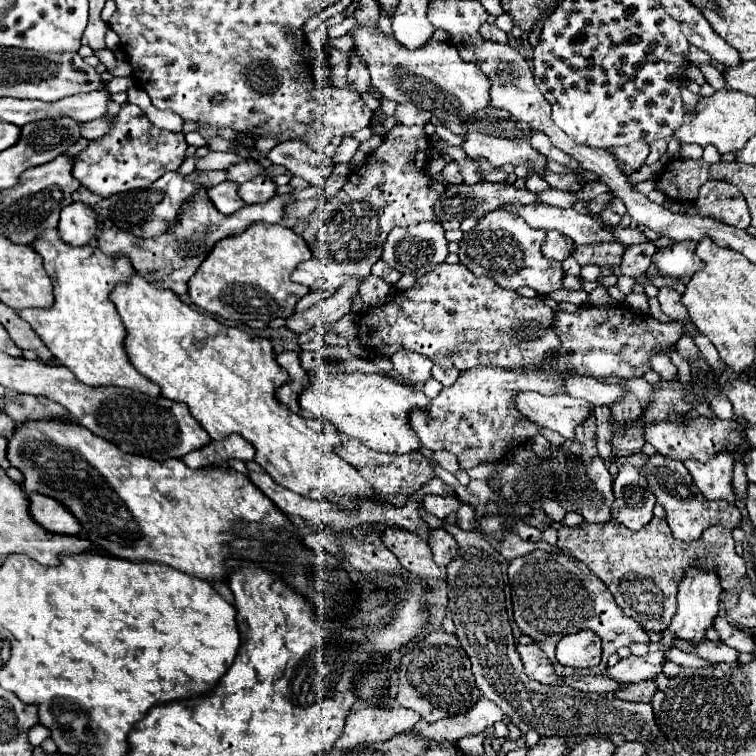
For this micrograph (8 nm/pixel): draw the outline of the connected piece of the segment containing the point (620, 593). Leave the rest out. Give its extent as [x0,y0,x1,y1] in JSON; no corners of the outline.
[558,518,746,630]

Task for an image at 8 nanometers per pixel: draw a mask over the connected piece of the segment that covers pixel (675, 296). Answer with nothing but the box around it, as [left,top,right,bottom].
[658,288,688,320]

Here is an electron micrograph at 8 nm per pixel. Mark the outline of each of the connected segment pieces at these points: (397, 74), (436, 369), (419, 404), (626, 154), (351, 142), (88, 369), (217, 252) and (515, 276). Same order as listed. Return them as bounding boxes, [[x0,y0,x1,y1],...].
[[350,24,490,134],[432,366,458,386],[298,374,428,452],[610,142,650,170],[332,136,358,164],[18,228,160,396],[188,224,312,322],[460,210,562,296]]

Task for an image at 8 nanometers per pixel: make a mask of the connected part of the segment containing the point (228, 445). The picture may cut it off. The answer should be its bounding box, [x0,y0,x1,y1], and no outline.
[182,434,254,468]

